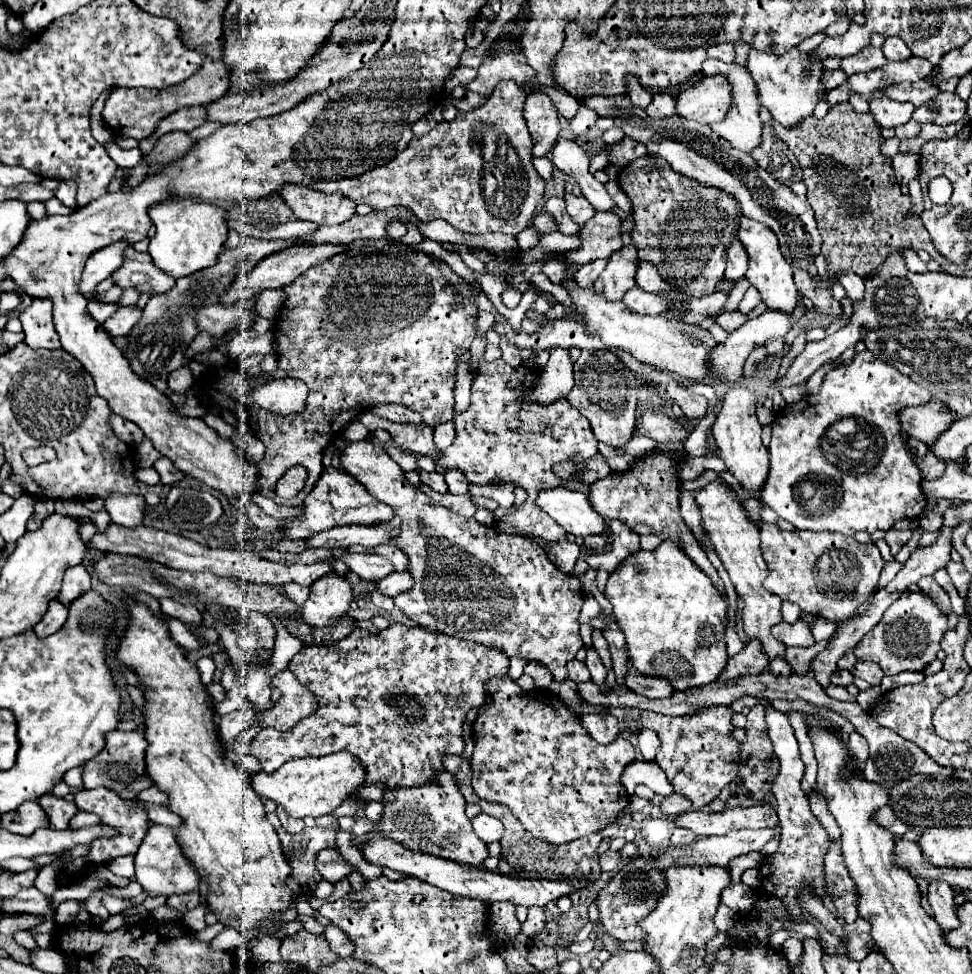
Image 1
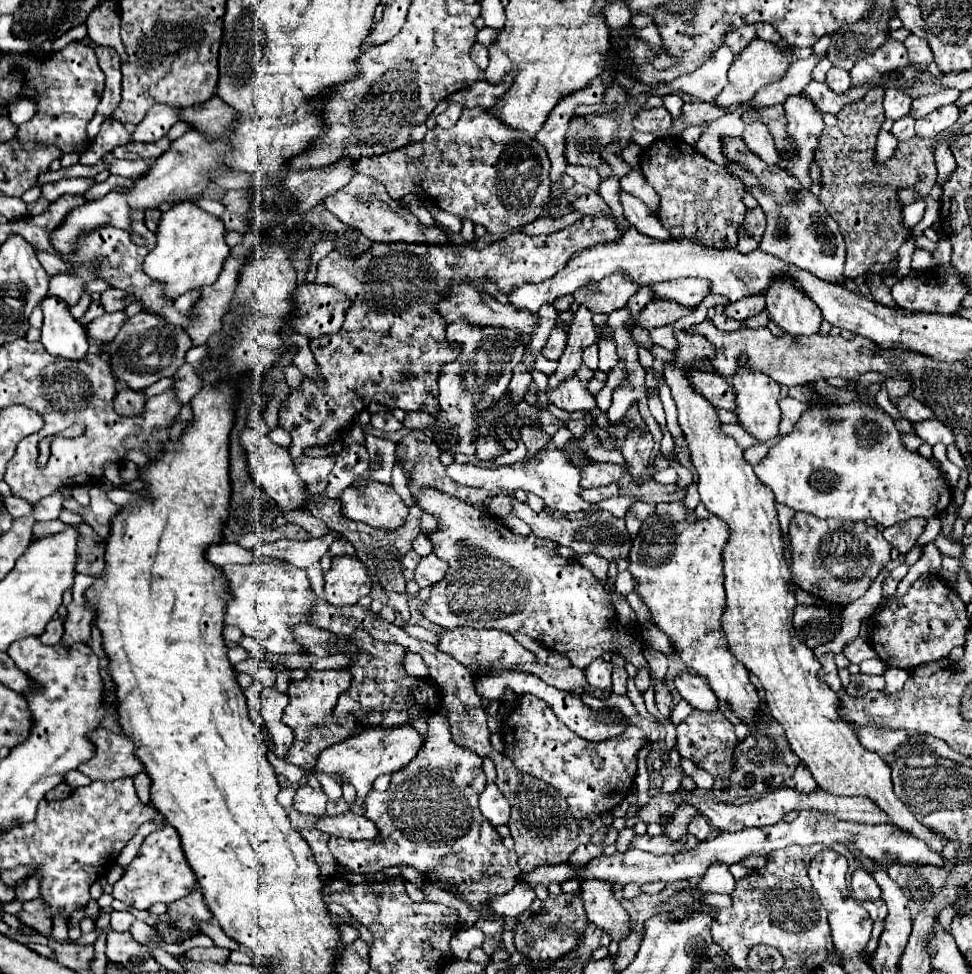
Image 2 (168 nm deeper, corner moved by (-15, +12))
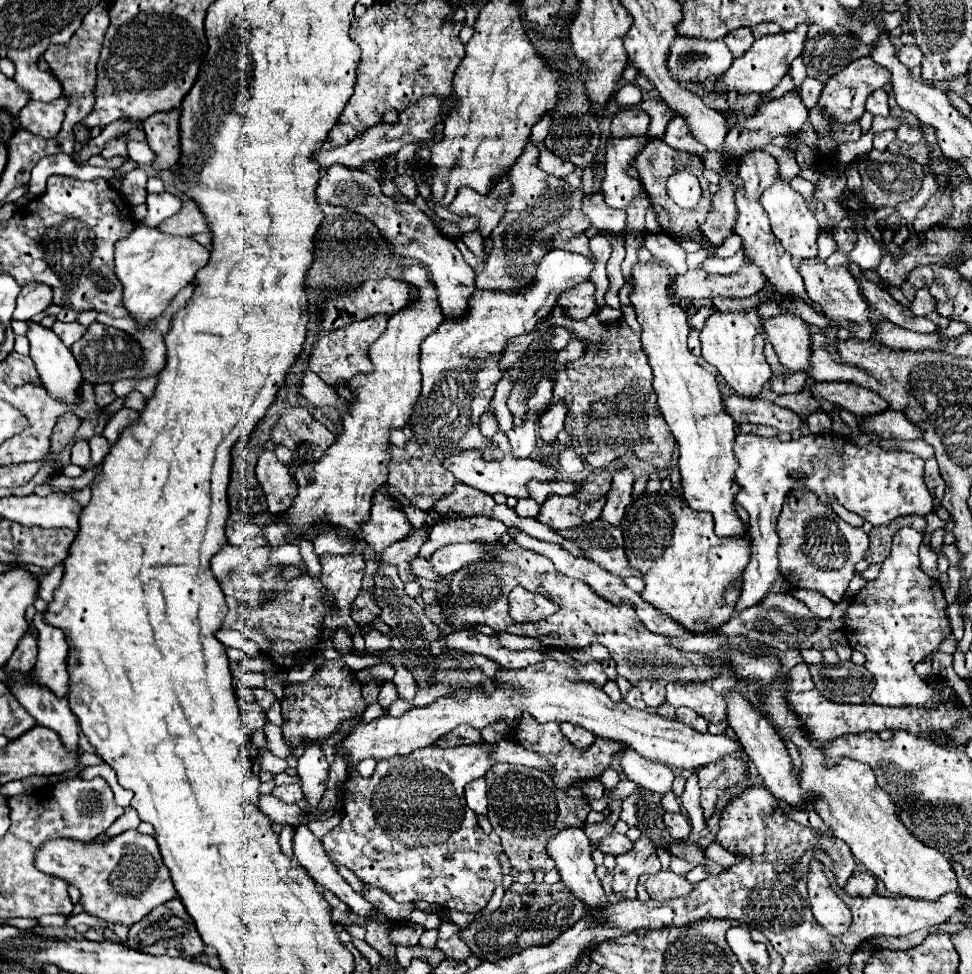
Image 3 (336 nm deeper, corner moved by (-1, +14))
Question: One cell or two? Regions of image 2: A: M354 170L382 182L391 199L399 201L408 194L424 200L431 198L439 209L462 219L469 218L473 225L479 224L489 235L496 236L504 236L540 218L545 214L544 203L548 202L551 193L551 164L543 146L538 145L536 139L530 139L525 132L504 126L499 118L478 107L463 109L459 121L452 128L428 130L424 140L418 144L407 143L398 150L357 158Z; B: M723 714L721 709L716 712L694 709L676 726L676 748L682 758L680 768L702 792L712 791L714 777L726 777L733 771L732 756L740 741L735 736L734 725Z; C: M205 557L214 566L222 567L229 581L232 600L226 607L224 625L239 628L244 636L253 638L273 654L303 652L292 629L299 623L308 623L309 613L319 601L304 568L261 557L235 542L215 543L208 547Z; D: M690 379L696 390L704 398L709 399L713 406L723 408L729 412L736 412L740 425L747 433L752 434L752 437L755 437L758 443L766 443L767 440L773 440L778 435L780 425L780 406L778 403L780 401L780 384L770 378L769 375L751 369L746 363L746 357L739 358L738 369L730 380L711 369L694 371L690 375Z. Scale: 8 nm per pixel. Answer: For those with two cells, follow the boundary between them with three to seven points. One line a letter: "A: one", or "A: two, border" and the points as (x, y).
A: one
B: two, border (682, 759), (690, 759), (713, 777)
C: two, border (280, 562), (231, 563), (225, 564), (222, 567)
D: two, border (729, 380), (728, 382), (735, 394), (736, 411)

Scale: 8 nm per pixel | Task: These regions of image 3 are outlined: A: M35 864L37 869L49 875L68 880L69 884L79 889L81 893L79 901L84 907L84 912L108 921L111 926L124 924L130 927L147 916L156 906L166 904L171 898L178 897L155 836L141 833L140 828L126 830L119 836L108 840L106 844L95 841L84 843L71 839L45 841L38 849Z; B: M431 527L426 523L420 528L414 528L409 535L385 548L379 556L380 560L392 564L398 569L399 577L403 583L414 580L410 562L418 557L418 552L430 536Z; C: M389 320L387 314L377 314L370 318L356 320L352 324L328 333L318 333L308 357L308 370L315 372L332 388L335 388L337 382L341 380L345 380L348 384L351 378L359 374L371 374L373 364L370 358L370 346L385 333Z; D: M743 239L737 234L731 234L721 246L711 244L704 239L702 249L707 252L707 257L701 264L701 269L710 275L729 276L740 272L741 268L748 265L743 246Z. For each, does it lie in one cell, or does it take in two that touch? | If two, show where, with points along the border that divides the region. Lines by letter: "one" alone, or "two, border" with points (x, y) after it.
A: one
B: one
C: one
D: two, border (717, 246), (716, 253), (720, 257), (727, 257), (741, 247)

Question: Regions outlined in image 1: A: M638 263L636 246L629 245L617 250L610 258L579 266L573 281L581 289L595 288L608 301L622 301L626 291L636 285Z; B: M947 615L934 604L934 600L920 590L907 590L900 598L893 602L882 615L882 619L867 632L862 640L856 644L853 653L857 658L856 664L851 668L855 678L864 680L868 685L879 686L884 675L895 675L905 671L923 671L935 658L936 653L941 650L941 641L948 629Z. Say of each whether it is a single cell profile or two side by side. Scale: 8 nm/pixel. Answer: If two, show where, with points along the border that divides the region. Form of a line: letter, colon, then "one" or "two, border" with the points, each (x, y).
A: two, border (607, 259), (606, 265), (594, 281), (593, 286)
B: two, border (857, 661), (874, 661), (884, 674)

